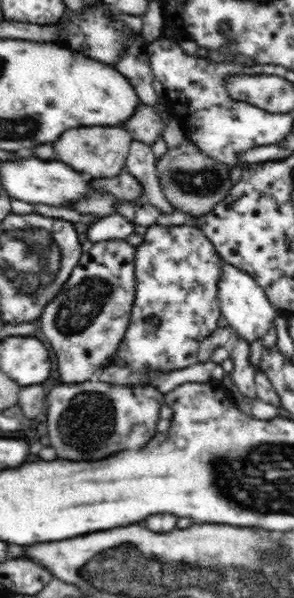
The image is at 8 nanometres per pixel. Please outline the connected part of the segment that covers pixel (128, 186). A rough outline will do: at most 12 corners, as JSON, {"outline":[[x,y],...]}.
{"outline":[[126,171],[92,178],[96,191],[110,192],[116,205],[143,197],[142,185]]}

